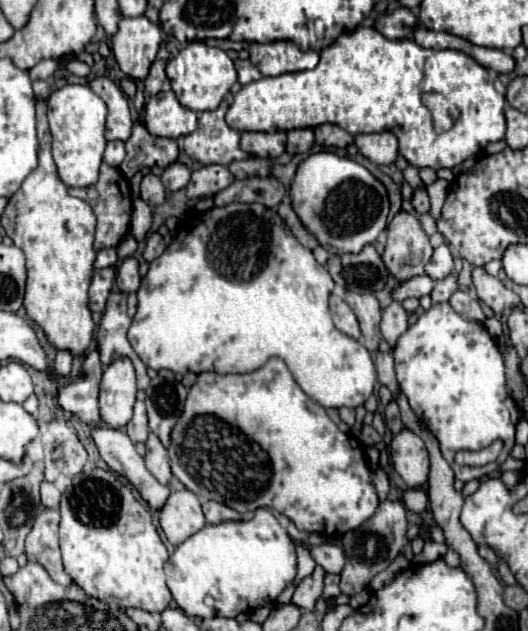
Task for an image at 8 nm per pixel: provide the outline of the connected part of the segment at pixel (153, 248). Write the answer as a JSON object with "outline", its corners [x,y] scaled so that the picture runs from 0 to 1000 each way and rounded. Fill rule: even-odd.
{"outline":[[[288,369],[284,379],[277,382],[273,410],[284,417],[284,414],[292,414],[295,407],[303,407],[303,404],[311,401],[311,395],[314,395],[314,388],[311,388],[311,382],[307,382],[307,372],[303,372],[303,369]]]}

